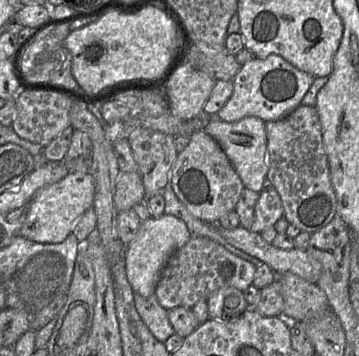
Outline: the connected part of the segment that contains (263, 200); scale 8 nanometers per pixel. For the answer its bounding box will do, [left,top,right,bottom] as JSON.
[249,178,284,234]

